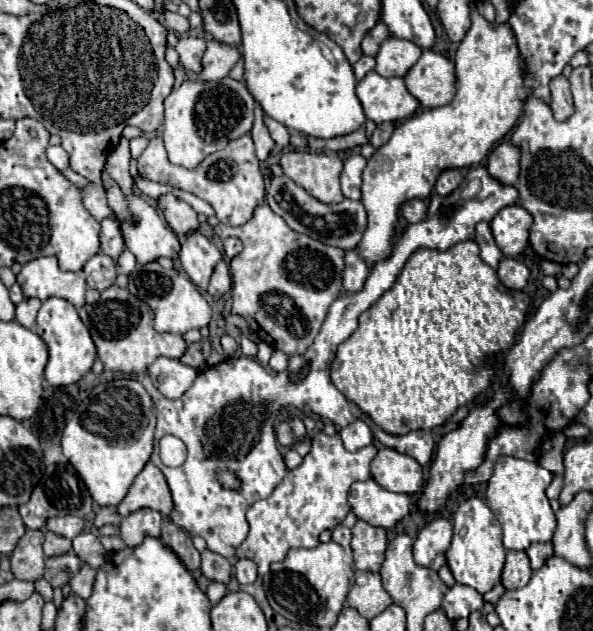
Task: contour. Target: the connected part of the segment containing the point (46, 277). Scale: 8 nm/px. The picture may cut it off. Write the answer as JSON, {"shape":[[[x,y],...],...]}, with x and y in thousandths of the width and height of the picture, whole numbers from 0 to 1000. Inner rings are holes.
{"shape":[[[94,406],[61,409],[40,418],[27,444],[37,453],[44,472],[64,472],[74,479],[84,469],[98,469],[115,475],[128,488],[138,488],[145,482],[142,466],[148,450],[142,437],[101,428],[94,418]]]}

